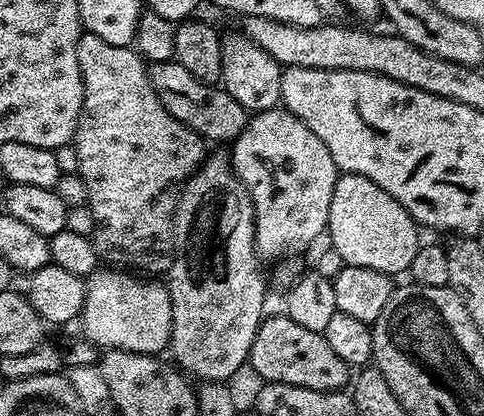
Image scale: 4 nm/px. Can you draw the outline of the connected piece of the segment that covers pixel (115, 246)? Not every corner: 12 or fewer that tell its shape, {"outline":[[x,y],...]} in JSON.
{"outline":[[78,35],[72,144],[94,251],[174,263],[203,139],[137,49]]}

